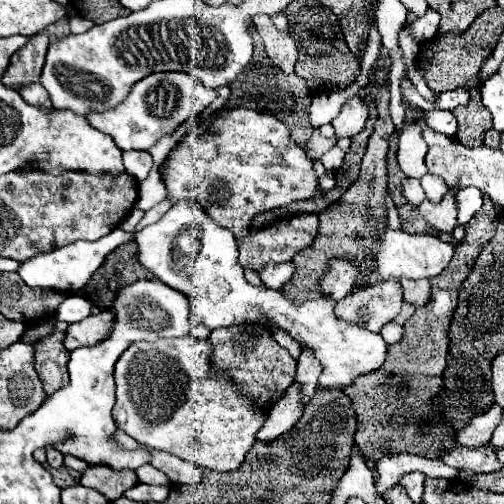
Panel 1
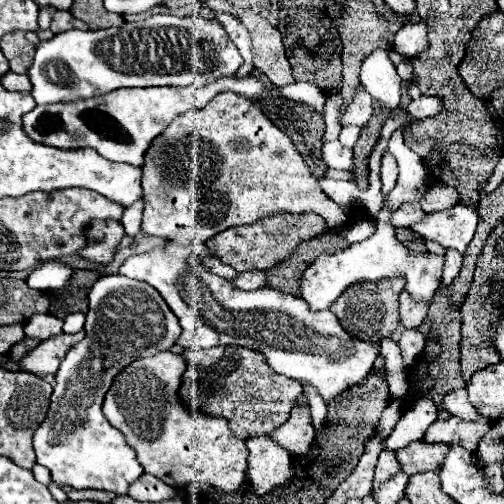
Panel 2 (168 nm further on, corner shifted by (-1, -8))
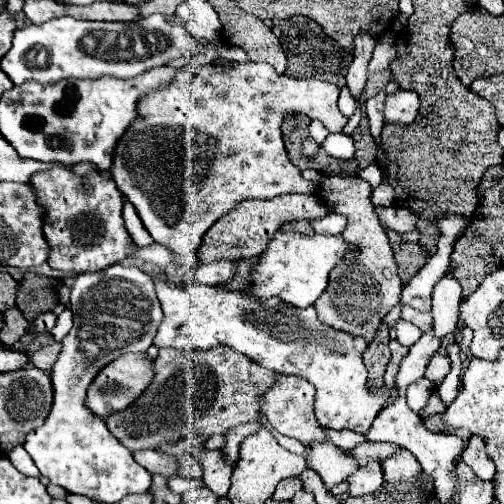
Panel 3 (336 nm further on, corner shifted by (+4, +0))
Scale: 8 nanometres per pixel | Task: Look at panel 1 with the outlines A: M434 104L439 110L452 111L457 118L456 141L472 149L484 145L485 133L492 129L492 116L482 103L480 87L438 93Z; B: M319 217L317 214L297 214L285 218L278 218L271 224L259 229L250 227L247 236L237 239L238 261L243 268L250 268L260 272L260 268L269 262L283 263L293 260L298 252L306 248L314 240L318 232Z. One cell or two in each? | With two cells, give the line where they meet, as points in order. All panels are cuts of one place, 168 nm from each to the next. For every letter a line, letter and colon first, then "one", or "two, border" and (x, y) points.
A: two, border (470, 89), (466, 104), (451, 110)
B: one

